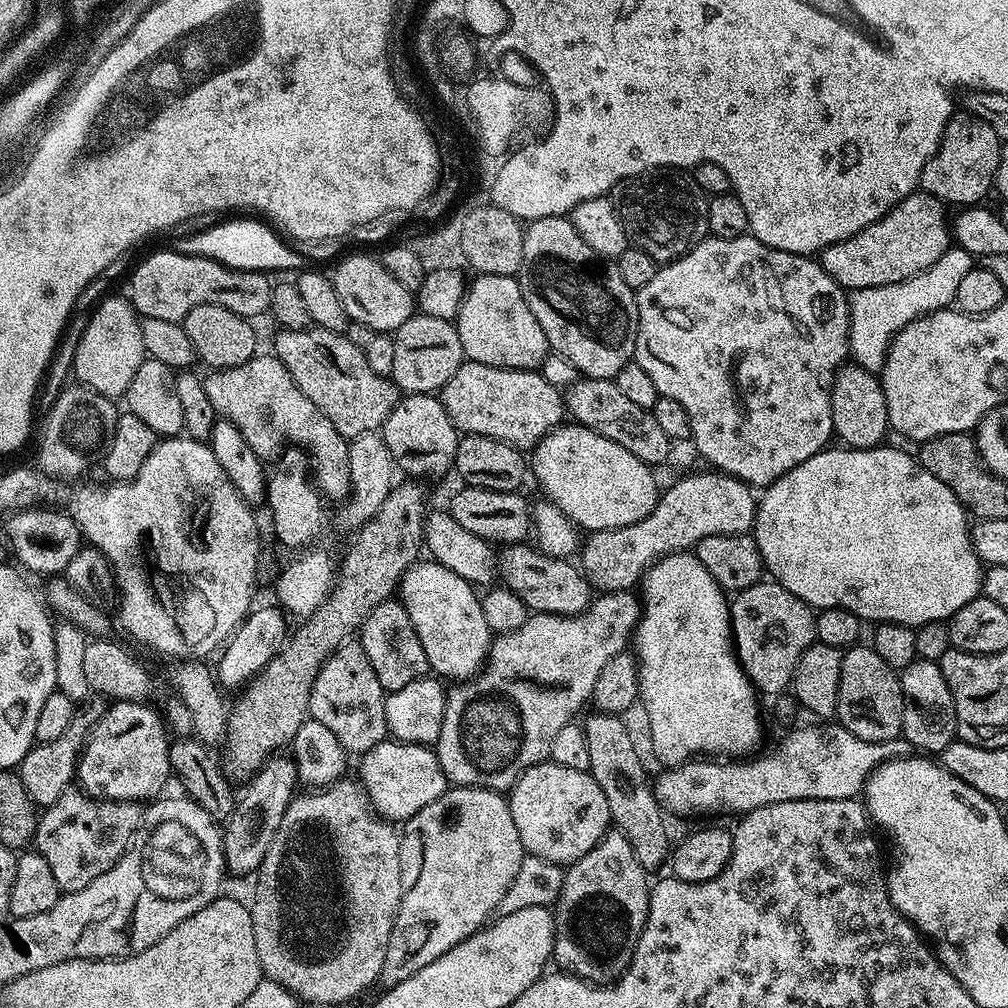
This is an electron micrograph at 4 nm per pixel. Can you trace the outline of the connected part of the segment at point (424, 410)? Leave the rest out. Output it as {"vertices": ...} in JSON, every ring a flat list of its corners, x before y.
{"vertices":[[427,392,401,395,386,418,382,435,393,462,405,477,419,477,419,472,437,472,444,476,456,463,461,433,446,414,446,406,439,395]]}

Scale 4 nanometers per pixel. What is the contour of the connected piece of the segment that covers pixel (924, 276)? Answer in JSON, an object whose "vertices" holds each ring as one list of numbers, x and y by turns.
{"vertices":[[950,246,924,272,902,282,857,288,848,301,848,350,851,359,867,372,879,373,895,336,920,316,947,309,958,294,958,282,974,267,974,257,959,246]]}

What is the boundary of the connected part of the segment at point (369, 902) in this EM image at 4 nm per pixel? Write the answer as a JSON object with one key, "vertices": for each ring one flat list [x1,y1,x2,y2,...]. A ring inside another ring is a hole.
{"vertices":[[341,778,317,787,315,790,304,790,293,796,288,803,286,814,282,814,282,826,278,826,278,834,274,834,274,842,270,842,270,850,266,850,266,858,260,863,255,873,256,893,250,899,252,922,254,926,254,946,258,948,260,971,267,979,278,982,297,1001,308,1004,342,1004,352,1000,359,992,364,992,380,979,382,962,386,958,386,946,390,942,390,934,394,926,396,908,404,897,406,879,404,880,404,860,400,857,400,836,396,833,397,825,381,818,372,806,372,799,360,783,359,779]]}

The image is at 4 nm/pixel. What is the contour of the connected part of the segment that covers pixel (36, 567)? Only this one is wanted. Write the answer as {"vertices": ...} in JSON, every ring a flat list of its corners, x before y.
{"vertices":[[28,506,23,510,13,511,9,516,12,517,4,532,8,535,8,544,12,547,13,554,16,555,15,563,21,569,41,572,44,578,55,577,63,573,66,566,70,566,70,558,74,558,74,554,78,554,82,547,80,526,74,523,67,511,47,512,44,506]]}

